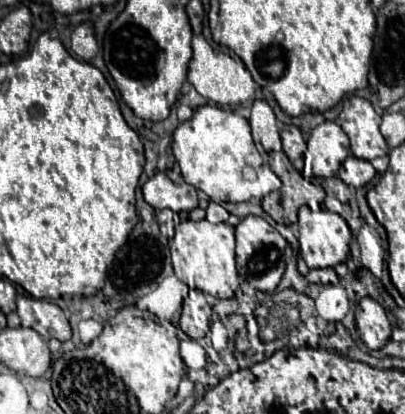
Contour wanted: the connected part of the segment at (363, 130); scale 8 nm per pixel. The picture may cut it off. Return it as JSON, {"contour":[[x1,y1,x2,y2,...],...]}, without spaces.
{"contour":[[351,95,343,101,343,109,337,117,337,123,347,133,351,141,351,153,359,159,385,157,389,147,379,133,381,115,375,113,373,105,357,95]]}

